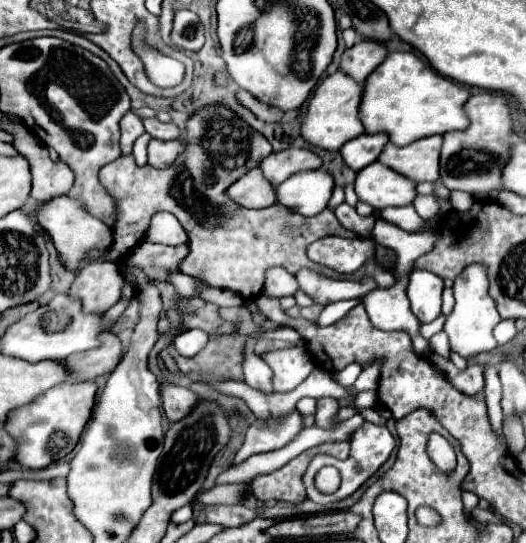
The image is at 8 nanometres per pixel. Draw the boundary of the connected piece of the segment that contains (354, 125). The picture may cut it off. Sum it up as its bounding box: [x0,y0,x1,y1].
[301,71,365,151]

